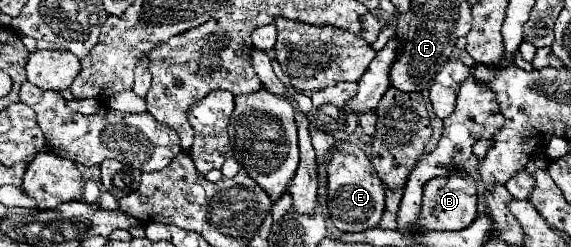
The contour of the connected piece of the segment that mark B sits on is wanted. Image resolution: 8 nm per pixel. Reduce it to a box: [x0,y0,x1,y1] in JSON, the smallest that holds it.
[418,169,478,231]

